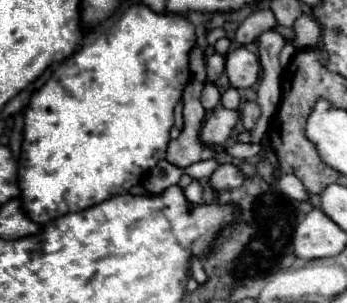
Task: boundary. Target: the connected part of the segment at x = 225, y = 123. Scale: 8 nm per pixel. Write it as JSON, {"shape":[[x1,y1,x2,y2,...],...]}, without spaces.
{"shape":[[217,107,203,121,203,127,201,127,201,133,199,133,201,141,205,145,209,145,209,147,223,145,229,139,231,129,235,127,237,119,239,119,237,111,231,111,231,109,225,109,225,107]]}

